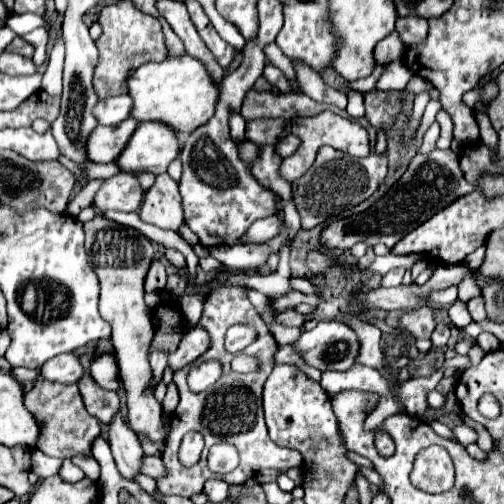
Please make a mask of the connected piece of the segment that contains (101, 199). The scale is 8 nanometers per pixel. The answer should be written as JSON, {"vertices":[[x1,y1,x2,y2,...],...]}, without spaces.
{"vertices":[[117,174,107,178,99,192,95,194,93,206,97,210,121,210,137,212,141,206,143,190,133,174]]}

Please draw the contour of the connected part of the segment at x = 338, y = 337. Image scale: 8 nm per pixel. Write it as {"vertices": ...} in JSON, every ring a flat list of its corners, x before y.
{"vertices":[[319,322,295,342,305,360,323,370,349,370,359,356,359,336,341,322]]}

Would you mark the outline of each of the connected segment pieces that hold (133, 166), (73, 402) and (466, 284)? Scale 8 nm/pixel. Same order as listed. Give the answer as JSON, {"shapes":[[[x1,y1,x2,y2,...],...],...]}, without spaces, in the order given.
{"shapes":[[[141,122,117,164,125,172,153,172,159,176,179,154,181,142,173,128,163,122]],[[37,378,35,386,25,394,27,408,43,422,37,448,55,458,73,458,75,454,91,454,93,440,101,434,100,422,85,412,77,384,59,384]],[[467,276,461,284,459,284,459,300,461,302,469,302,471,298,475,298,475,296,479,296,481,294,481,290,479,290,479,286,477,286,477,280,473,280,473,276]]]}

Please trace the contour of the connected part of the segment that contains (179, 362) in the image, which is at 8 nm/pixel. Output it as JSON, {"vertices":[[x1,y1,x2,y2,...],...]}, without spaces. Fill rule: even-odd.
{"vertices":[[197,324,183,334,177,350,169,356,169,366,173,370,179,370,179,368,195,362,197,358,201,358,209,350,209,346,211,346,209,332,205,332,205,328]]}

